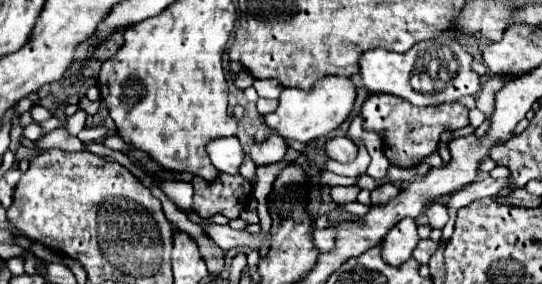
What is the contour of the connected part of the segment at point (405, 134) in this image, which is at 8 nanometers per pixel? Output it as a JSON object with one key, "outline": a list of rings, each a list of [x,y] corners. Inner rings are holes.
{"outline":[[[374,94],[362,106],[364,130],[372,130],[382,136],[384,154],[388,160],[414,160],[420,156],[428,156],[436,150],[442,132],[464,128],[468,124],[468,108],[460,102],[442,104],[442,106],[426,106],[418,108],[398,96],[390,94]]]}

